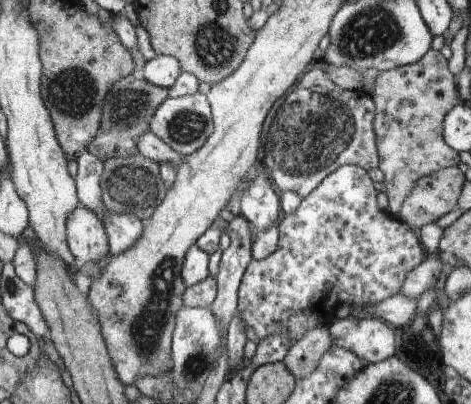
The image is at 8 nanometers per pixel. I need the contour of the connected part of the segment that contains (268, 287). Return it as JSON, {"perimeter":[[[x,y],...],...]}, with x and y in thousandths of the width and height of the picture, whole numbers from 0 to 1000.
{"perimeter":[[[722,411],[639,495],[626,525],[605,530],[590,550],[588,619],[556,646],[533,644],[507,705],[501,777],[520,800],[527,842],[548,854],[558,837],[601,819],[614,822],[614,837],[624,832],[624,844],[639,842],[656,817],[673,807],[699,809],[709,795],[711,762],[682,762],[682,752],[694,752],[699,723],[715,713],[766,723],[775,728],[775,762],[786,760],[841,730],[866,693],[866,678],[900,646],[904,621],[879,574],[860,567],[851,545],[839,545],[800,515],[800,475],[783,433],[766,411]]]}

